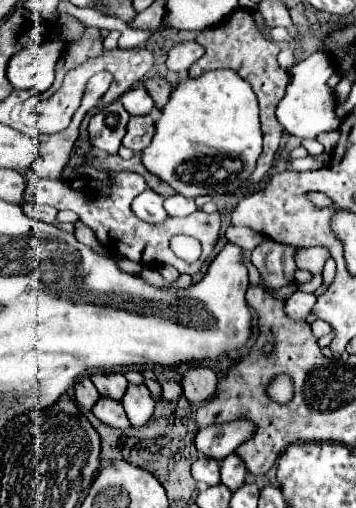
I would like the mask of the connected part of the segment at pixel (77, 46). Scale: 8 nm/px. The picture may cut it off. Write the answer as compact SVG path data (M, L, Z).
M86 27L84 35L80 39L76 39L76 41L68 43L66 51L68 51L66 59L60 57L60 61L56 63L56 79L54 79L54 85L46 93L42 93L44 97L50 97L52 93L56 93L56 89L60 89L60 85L62 85L62 77L60 75L68 73L72 67L80 65L84 59L96 57L102 51L100 29L98 27Z

